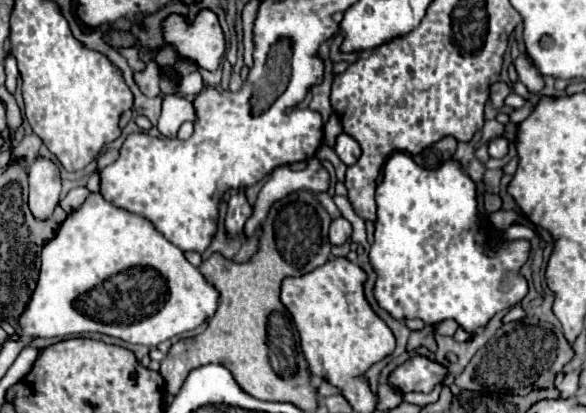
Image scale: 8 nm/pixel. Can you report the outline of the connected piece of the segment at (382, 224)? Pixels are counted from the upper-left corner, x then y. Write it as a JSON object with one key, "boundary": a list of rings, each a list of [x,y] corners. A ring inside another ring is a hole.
{"boundary":[[[402,152],[392,154],[384,166],[384,180],[376,188],[376,204],[376,234],[370,248],[370,262],[378,272],[374,294],[378,304],[394,318],[422,318],[426,324],[454,318],[470,336],[474,336],[474,332],[486,326],[496,312],[508,310],[526,296],[528,284],[516,272],[528,260],[530,244],[526,240],[516,240],[504,244],[494,256],[484,254],[488,236],[478,226],[476,186],[460,170],[458,162],[448,160],[436,170],[426,170]],[[502,282],[508,282],[510,286],[502,290]]]}

